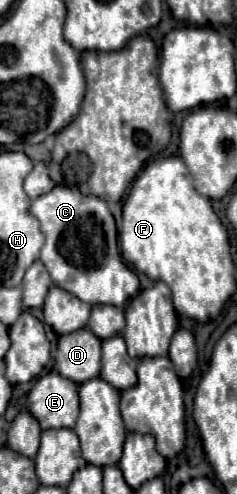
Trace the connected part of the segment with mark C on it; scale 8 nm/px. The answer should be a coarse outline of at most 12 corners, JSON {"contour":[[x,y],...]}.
{"contour":[[55,186],[29,212],[39,258],[87,304],[125,306],[137,274],[105,200]]}

